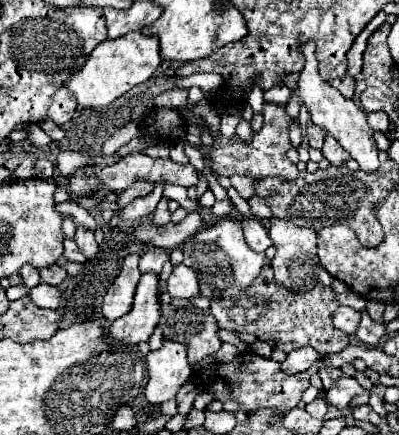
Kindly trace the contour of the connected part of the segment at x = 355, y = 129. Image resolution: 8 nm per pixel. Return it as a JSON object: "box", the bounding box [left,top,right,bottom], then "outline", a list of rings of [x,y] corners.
{"box":[286,41,379,173],"outline":[[[313,41],[303,43],[301,45],[301,53],[305,57],[305,67],[299,73],[297,89],[293,91],[291,99],[286,104],[286,112],[289,113],[292,119],[298,118],[299,107],[303,103],[309,109],[309,113],[311,113],[311,121],[315,125],[319,125],[321,129],[325,129],[327,133],[335,135],[335,139],[359,161],[363,171],[367,171],[367,173],[375,171],[379,167],[379,159],[377,159],[379,151],[377,151],[377,143],[373,139],[373,129],[367,125],[365,111],[359,109],[353,99],[343,97],[335,87],[331,87],[327,81],[321,79],[319,69],[317,69],[317,57],[315,57],[315,43]]]}

